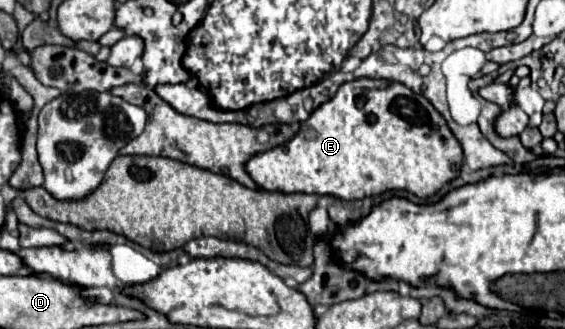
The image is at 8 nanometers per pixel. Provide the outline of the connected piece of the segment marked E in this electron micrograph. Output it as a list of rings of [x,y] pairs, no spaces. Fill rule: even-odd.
[[[359,78],[341,84],[333,98],[323,102],[305,122],[301,122],[297,134],[287,144],[251,156],[245,170],[259,188],[287,194],[327,194],[343,200],[355,200],[375,196],[385,190],[409,190],[419,198],[429,198],[445,182],[459,174],[461,160],[463,150],[457,138],[423,94],[415,94],[399,82]]]

